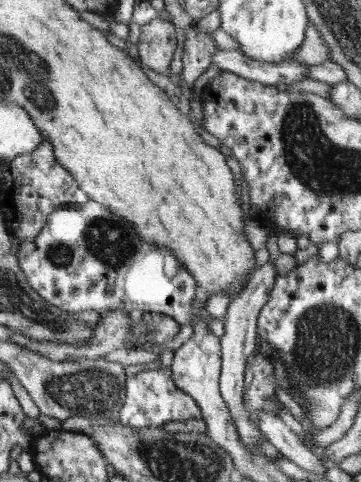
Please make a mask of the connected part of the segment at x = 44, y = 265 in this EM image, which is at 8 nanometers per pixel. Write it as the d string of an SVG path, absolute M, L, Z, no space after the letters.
M89 200L86 204L54 210L49 223L41 229L34 241L24 241L18 249L18 262L26 280L46 301L68 312L124 310L130 314L144 312L164 313L180 324L190 324L196 318L192 309L194 298L199 295L197 281L186 265L166 246L142 240L130 220L110 212L106 206Z

